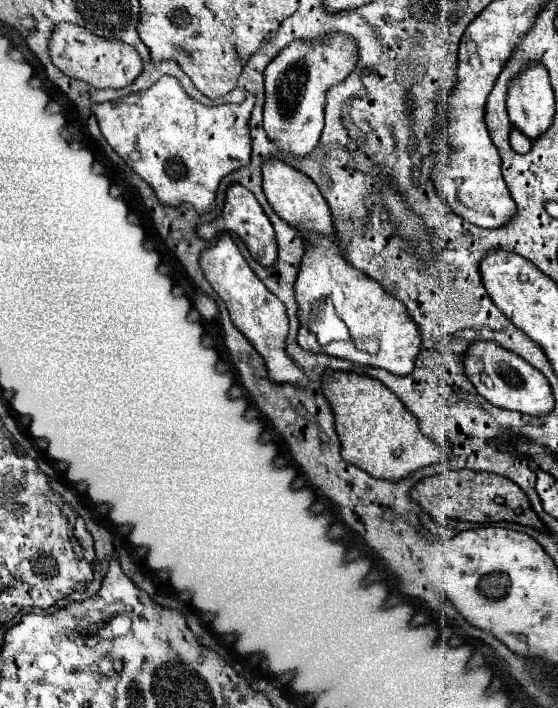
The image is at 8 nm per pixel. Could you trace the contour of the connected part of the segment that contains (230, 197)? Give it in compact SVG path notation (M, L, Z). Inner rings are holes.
M231 184L229 186L229 190L227 190L227 202L225 202L225 208L223 208L223 212L221 212L219 218L215 218L213 222L197 226L197 234L203 240L211 240L211 238L215 238L221 232L235 232L245 242L245 246L247 246L249 254L253 256L253 260L257 260L261 266L273 266L275 264L275 260L277 260L275 230L273 230L269 218L265 216L263 208L259 206L257 198L253 196L253 192L247 190L241 184Z

